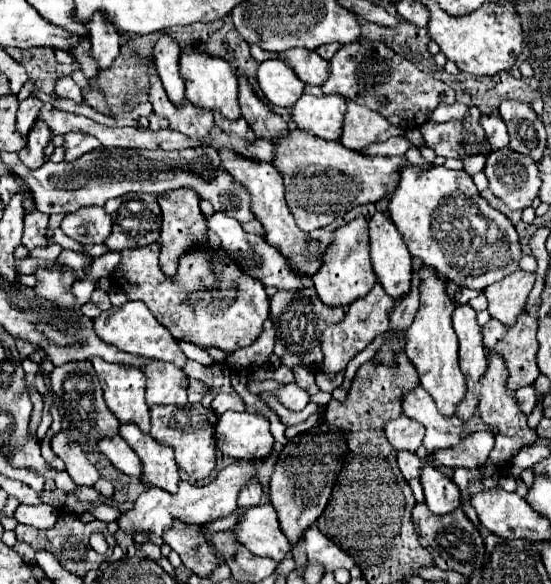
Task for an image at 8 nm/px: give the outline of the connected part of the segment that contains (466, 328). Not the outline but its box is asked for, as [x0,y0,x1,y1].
[453,304,487,418]

